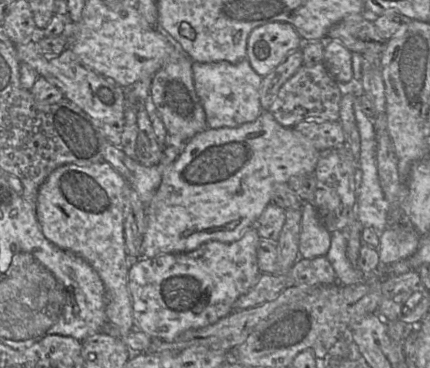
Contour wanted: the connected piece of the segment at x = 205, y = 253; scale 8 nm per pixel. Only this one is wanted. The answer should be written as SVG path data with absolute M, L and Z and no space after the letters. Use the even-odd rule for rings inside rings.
M253 225L235 242L208 241L191 252L134 260L128 273L134 327L153 339L173 341L186 331L229 315L235 301L250 291L261 275L257 257L260 240L257 225Z

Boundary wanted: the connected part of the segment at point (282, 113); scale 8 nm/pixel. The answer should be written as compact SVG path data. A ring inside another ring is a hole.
M324 63L302 65L280 88L267 110L284 127L293 128L302 121L339 121L343 86L329 73Z

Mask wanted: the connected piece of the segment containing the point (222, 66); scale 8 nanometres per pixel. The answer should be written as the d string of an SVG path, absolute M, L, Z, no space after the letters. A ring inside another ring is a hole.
M247 59L234 64L228 61L193 61L192 71L195 90L205 110L209 128L238 127L253 122L262 113L260 88L263 78Z

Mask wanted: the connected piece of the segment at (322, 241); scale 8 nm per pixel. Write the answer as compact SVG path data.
M311 202L302 207L299 255L305 259L326 256L331 245L331 233L325 227Z

